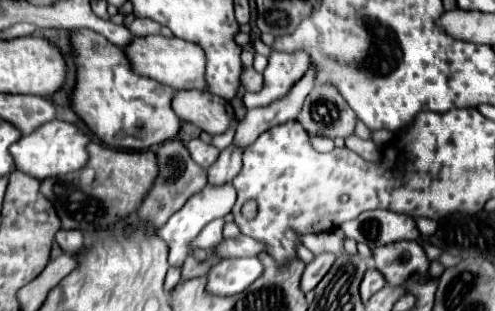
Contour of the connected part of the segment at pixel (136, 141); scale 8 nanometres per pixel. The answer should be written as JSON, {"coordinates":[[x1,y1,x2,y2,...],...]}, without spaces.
{"coordinates":[[75,31,71,39,79,69,77,87,73,91,73,109,105,145,145,151,179,137,181,119,171,107,175,91,169,85,137,75,125,51,95,31]]}

